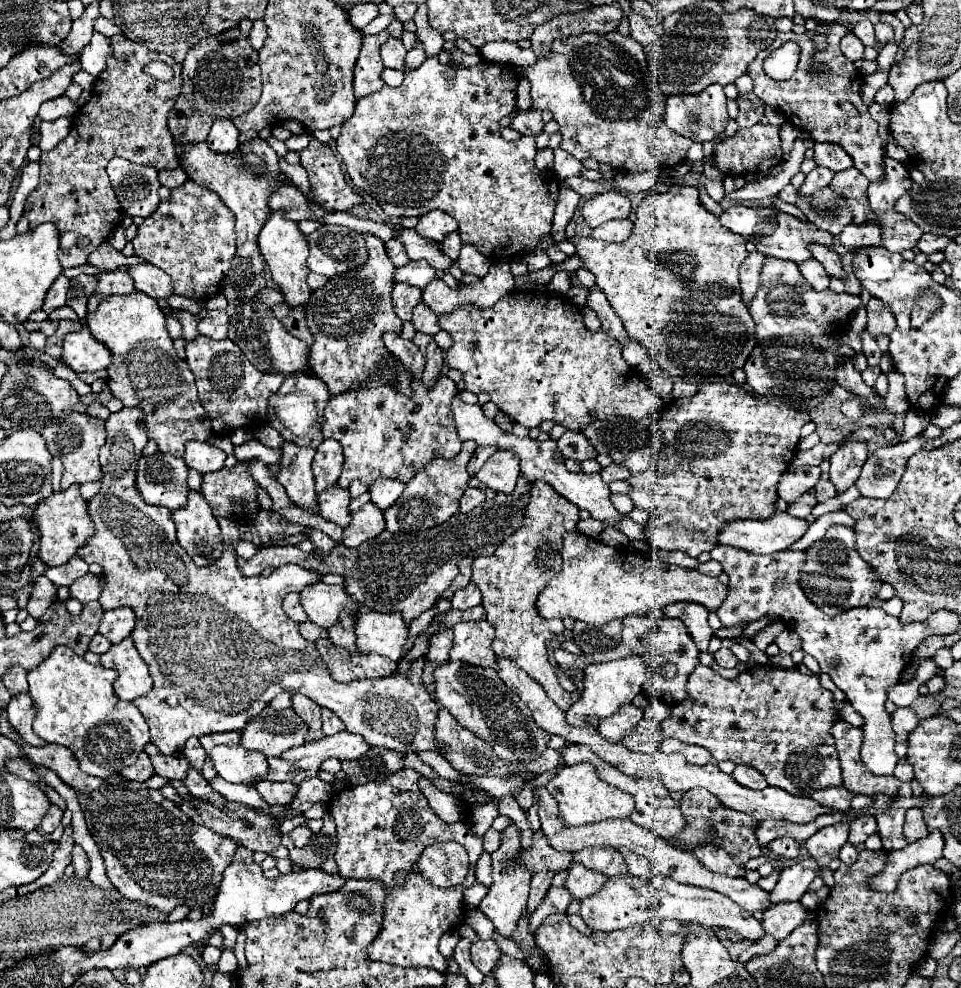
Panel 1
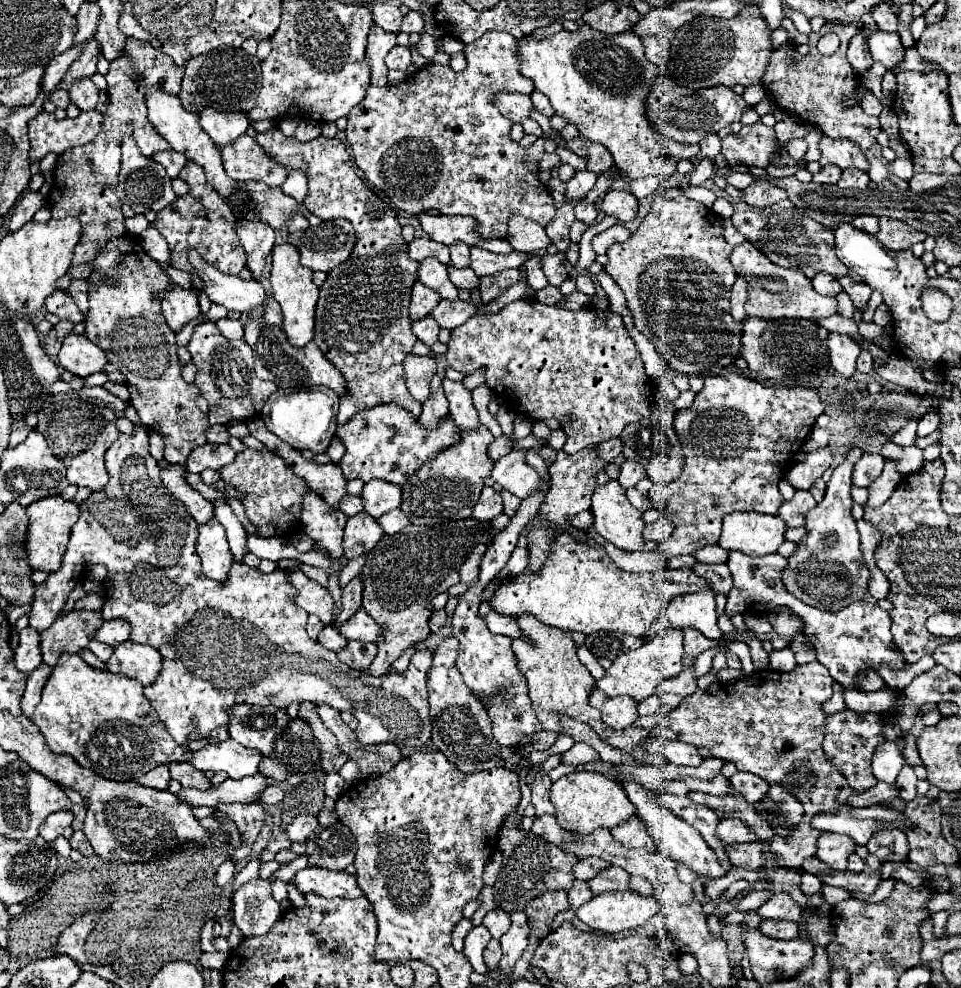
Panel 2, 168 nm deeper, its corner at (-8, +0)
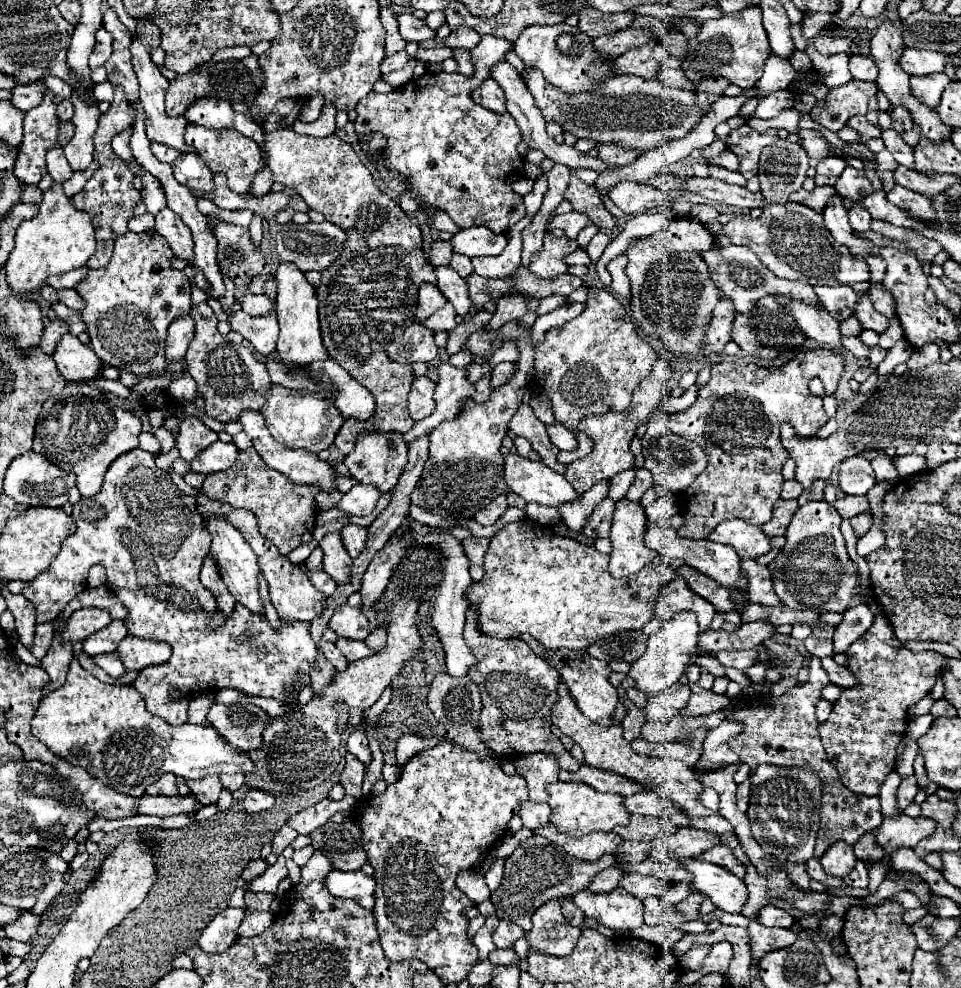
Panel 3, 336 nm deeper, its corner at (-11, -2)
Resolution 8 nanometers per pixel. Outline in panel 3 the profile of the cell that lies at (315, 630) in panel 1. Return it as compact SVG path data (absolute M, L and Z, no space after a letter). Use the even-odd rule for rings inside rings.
M338 637L338 639L336 639L336 647L340 647L342 655L344 655L348 661L358 661L358 659L364 659L364 657L374 655L374 651L372 651L370 647L366 647L364 641L352 641L352 639Z

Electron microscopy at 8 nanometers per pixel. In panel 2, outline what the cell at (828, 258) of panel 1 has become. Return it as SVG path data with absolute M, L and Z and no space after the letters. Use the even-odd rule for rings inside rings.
M843 277L843 279L839 279L839 283L841 283L841 287L845 289L845 293L851 297L855 309L863 313L863 311L867 309L869 297L871 297L871 287L869 287L869 285L859 285L859 283L855 283L851 277Z

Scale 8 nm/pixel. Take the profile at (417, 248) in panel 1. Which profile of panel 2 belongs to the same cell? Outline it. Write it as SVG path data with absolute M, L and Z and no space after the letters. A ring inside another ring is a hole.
M449 265L449 277L453 281L453 285L457 289L465 289L465 291L473 291L473 289L479 289L479 277L473 273L471 267L465 267L465 269L453 269Z

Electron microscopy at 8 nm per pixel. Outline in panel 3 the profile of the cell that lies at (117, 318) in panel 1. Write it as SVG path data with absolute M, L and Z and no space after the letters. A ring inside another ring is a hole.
M128 231L116 239L110 263L102 269L90 269L76 285L86 301L82 319L90 335L90 347L106 365L130 371L140 379L164 371L166 329L176 317L192 309L192 287L184 273L170 269L172 257L168 241L156 231Z

